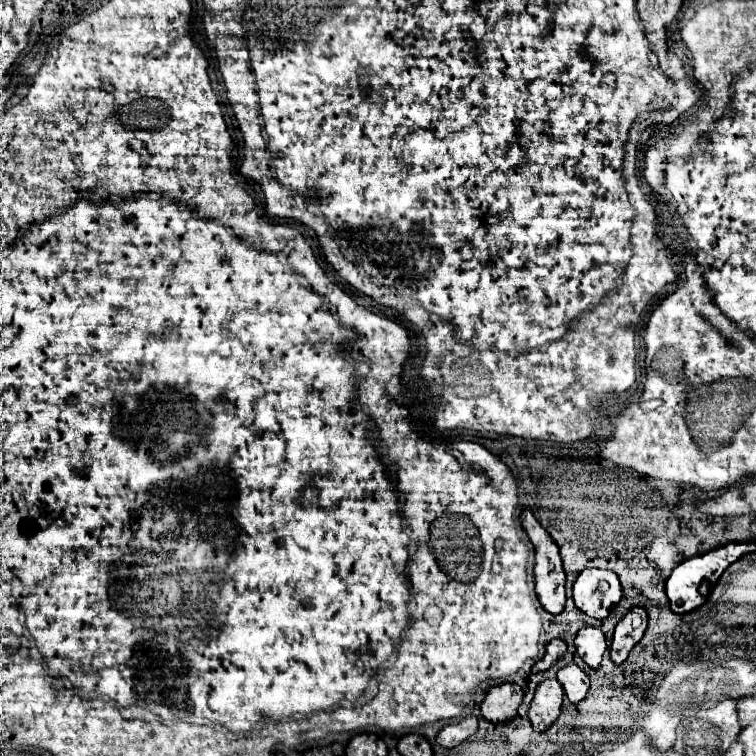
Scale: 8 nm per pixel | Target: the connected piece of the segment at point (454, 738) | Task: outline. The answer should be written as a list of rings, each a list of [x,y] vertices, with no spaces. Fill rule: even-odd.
[[[469,715],[469,717],[465,717],[463,721],[459,721],[457,725],[447,725],[447,727],[443,727],[443,729],[439,731],[439,735],[437,735],[437,743],[439,743],[441,747],[451,749],[451,747],[459,745],[461,741],[465,741],[469,735],[473,735],[475,731],[477,731],[477,717],[475,717],[475,715]]]

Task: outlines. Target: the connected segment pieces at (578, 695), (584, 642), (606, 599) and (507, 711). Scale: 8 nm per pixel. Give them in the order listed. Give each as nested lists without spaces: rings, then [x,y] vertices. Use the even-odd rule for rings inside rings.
[[[575,663],[559,669],[557,679],[563,685],[565,697],[571,703],[579,703],[585,697],[587,689],[589,689],[589,677],[587,677],[587,673],[579,665],[575,665]]]
[[[583,627],[579,629],[577,637],[575,637],[575,647],[579,657],[593,669],[599,667],[601,657],[607,649],[607,641],[605,641],[605,633],[599,627]]]
[[[583,569],[573,585],[573,599],[583,613],[605,619],[621,599],[619,577],[607,569]]]
[[[515,683],[489,687],[481,703],[481,713],[491,723],[505,723],[515,717],[521,699],[523,699],[523,689]]]

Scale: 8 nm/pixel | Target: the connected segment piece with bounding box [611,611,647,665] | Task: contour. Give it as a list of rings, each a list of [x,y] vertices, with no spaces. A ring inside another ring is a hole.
[[[631,611],[617,623],[615,635],[613,635],[613,641],[611,641],[611,659],[617,665],[623,663],[627,659],[629,651],[641,641],[645,629],[647,629],[647,625],[639,625],[639,627],[631,625]]]

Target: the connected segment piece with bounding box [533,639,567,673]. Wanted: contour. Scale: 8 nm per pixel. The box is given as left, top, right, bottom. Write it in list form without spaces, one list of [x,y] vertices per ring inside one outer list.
[[[551,639],[551,641],[545,645],[545,655],[543,655],[543,659],[535,663],[533,671],[539,673],[539,671],[549,669],[549,667],[559,659],[559,657],[565,655],[565,651],[567,651],[567,645],[565,645],[563,639]]]

